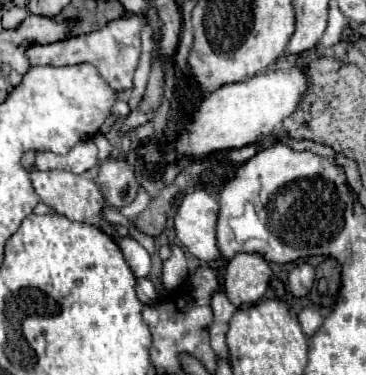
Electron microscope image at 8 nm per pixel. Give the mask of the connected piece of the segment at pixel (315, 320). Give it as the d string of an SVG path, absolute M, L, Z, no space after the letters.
M305 308L297 314L297 320L301 324L303 334L311 336L321 326L323 316L317 310L313 310L313 308Z

